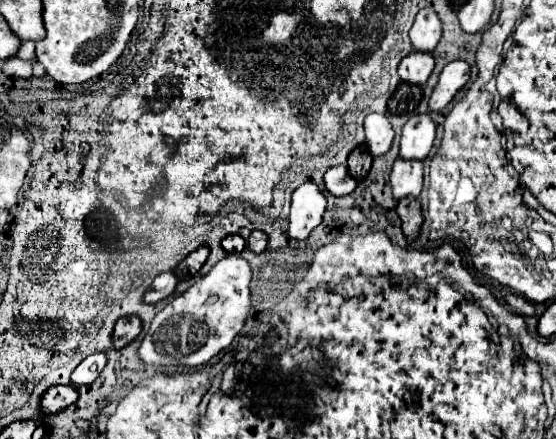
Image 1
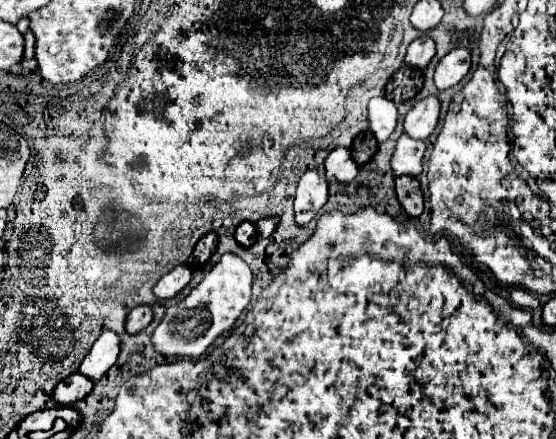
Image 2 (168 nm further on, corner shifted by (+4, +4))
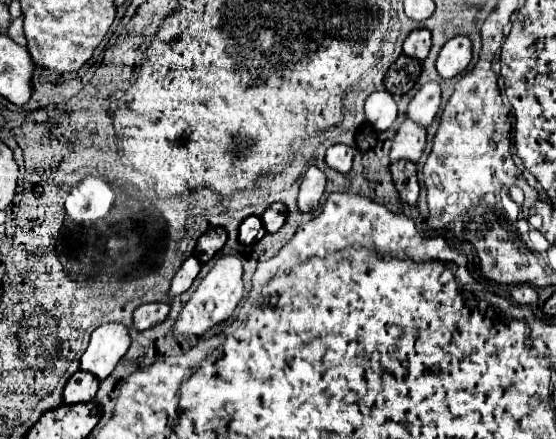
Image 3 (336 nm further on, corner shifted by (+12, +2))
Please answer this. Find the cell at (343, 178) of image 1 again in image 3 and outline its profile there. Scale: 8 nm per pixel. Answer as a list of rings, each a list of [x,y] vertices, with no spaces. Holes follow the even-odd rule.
[[[332,145],[326,151],[326,165],[338,173],[348,173],[352,167],[352,159],[354,159],[354,149],[348,145]]]

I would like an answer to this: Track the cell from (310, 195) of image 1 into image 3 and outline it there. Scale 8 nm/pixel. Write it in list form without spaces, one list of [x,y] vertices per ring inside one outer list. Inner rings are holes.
[[[310,167],[300,183],[300,195],[298,195],[298,209],[302,213],[308,213],[318,207],[320,197],[326,187],[326,175],[318,167]]]

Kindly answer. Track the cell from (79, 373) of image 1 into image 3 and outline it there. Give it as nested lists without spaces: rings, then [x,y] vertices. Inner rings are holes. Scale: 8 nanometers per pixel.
[[[106,323],[92,331],[90,345],[80,359],[80,369],[106,379],[130,347],[128,329],[122,323]]]

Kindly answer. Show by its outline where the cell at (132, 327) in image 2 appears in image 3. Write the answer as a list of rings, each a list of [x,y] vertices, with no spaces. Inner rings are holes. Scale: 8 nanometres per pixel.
[[[146,303],[146,305],[140,305],[134,311],[134,327],[138,331],[150,329],[150,327],[162,323],[166,319],[168,311],[170,311],[170,307],[166,303]]]

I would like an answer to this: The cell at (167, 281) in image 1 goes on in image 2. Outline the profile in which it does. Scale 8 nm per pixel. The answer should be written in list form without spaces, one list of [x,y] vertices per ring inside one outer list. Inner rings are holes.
[[[178,265],[170,273],[166,273],[158,283],[156,283],[156,297],[160,299],[172,299],[176,297],[192,279],[192,271],[186,265]]]

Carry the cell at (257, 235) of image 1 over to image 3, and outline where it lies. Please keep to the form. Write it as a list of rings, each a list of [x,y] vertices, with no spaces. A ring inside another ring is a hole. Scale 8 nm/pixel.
[[[274,203],[272,207],[268,207],[266,211],[264,211],[264,215],[262,215],[262,223],[264,223],[264,229],[268,231],[268,233],[276,233],[280,227],[282,227],[282,223],[284,223],[284,219],[286,219],[286,211],[284,211],[286,207],[282,205],[282,203]]]

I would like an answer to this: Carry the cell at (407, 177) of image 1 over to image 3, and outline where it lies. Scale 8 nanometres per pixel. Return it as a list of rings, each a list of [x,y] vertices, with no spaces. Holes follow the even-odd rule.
[[[406,119],[400,125],[400,129],[398,129],[398,133],[396,133],[394,141],[392,141],[390,161],[404,159],[404,161],[416,163],[420,159],[420,155],[422,155],[424,145],[426,145],[426,129],[412,123],[410,119]]]

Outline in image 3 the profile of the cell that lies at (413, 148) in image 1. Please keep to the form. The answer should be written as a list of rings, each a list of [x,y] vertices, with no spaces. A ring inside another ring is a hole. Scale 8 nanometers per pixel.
[[[426,83],[410,101],[406,117],[414,123],[420,123],[420,127],[428,127],[440,107],[440,87],[438,83]]]

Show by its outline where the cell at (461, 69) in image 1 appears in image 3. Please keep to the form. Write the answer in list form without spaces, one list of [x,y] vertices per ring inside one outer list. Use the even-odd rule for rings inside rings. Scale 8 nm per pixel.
[[[454,37],[450,39],[438,59],[436,59],[436,69],[438,69],[438,75],[442,79],[454,79],[456,75],[460,75],[468,63],[472,59],[472,43],[468,37]]]

